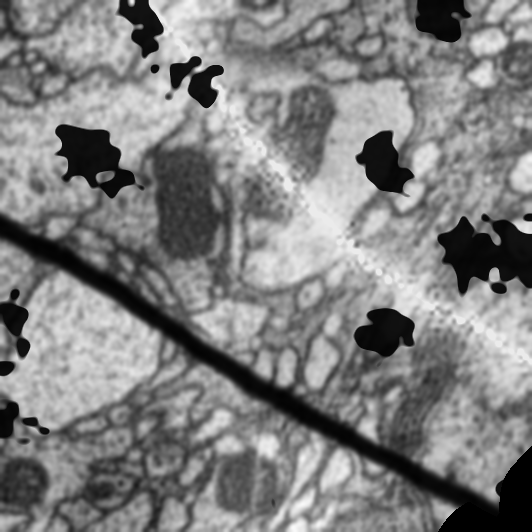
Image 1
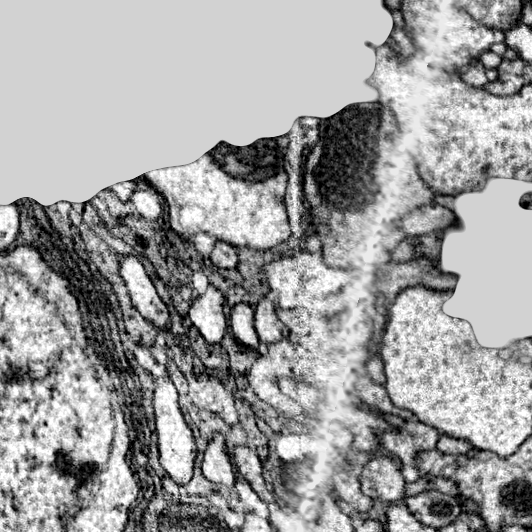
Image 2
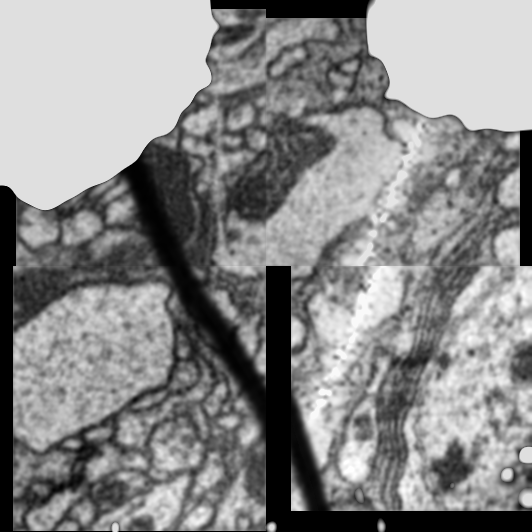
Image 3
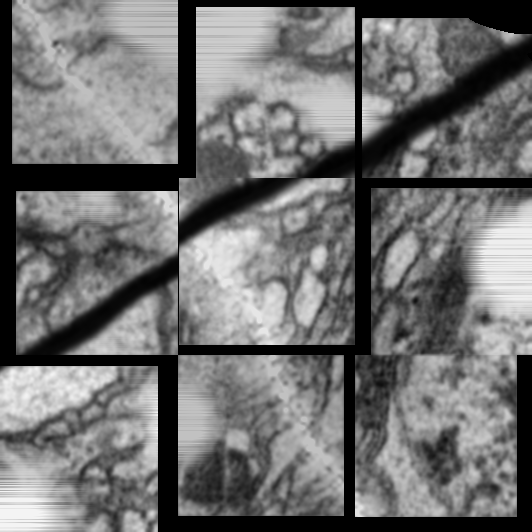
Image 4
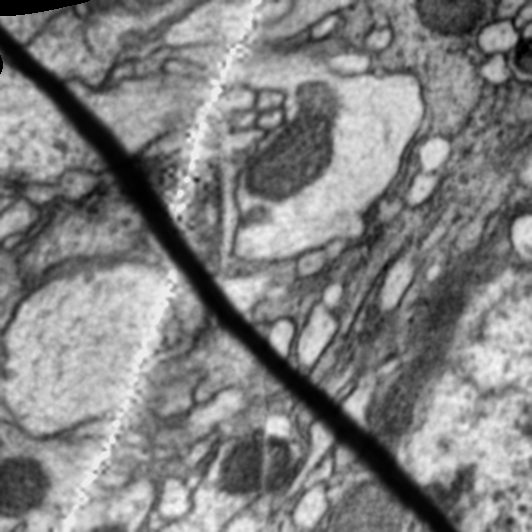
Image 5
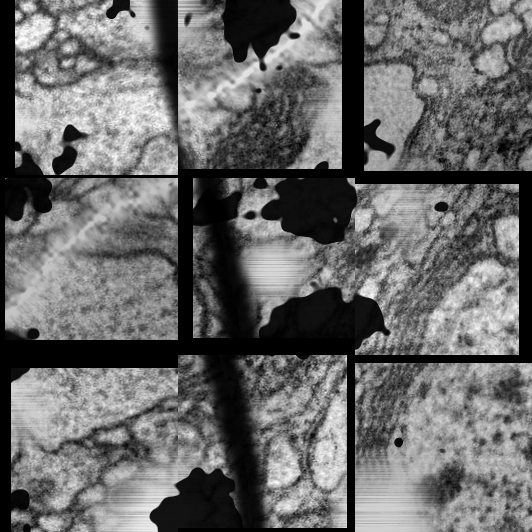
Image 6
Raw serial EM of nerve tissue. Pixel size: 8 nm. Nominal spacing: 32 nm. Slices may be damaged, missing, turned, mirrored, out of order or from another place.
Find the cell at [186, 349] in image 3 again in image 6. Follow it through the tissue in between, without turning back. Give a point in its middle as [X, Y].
[215, 327]

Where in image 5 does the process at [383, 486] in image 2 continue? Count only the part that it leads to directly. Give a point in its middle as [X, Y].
[159, 453]

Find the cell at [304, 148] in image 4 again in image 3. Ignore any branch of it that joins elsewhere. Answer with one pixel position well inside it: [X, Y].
[261, 140]

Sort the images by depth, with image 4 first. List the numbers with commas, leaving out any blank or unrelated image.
4, 5, 1, 2, 6, 3

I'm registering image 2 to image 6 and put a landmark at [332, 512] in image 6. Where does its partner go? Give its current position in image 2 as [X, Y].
[176, 507]

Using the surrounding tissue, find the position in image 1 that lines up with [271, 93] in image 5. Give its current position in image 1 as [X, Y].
[265, 99]

